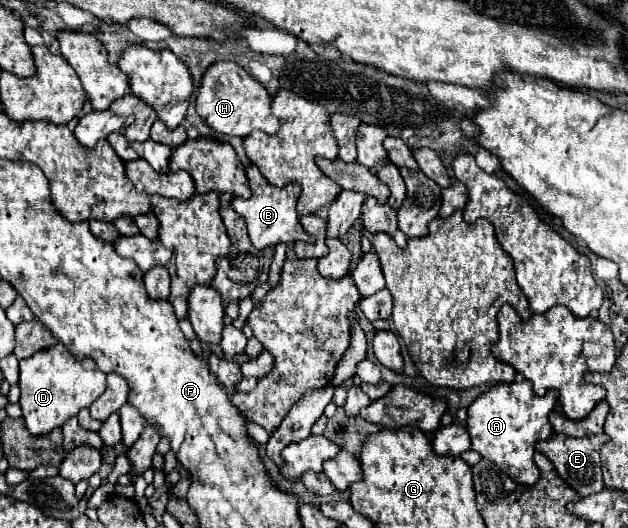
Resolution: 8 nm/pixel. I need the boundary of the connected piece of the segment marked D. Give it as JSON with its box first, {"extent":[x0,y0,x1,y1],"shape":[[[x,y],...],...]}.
{"extent":[20,343,106,435],"shape":[[[58,343],[36,355],[20,361],[20,407],[24,425],[32,435],[48,435],[52,429],[62,427],[64,421],[78,415],[80,409],[90,407],[96,397],[106,389],[106,375],[86,359],[84,363],[72,359],[70,351]]]}

